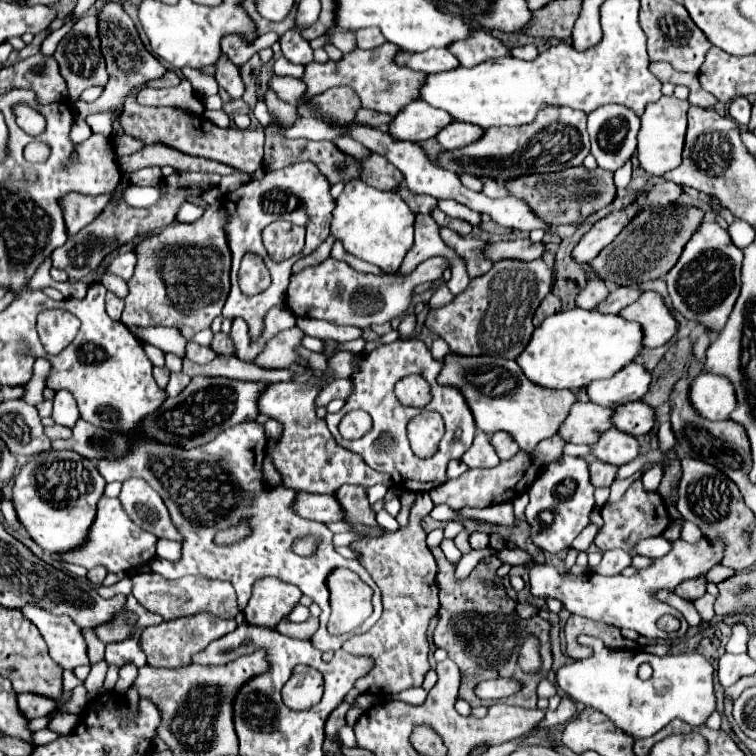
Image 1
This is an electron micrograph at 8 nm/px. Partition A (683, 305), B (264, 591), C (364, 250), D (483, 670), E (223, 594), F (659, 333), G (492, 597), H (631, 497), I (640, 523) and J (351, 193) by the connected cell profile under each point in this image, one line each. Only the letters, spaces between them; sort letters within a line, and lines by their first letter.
A
B
C J
D G
E
F
H I

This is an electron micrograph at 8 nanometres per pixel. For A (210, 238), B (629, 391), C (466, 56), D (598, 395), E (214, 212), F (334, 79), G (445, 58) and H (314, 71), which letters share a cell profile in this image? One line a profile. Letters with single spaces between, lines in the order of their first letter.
A E
B D
C
F H
G

